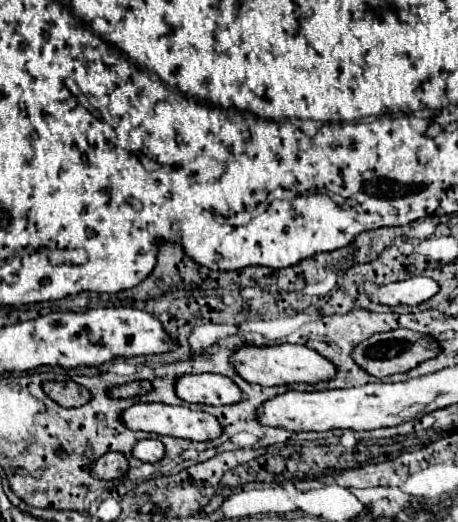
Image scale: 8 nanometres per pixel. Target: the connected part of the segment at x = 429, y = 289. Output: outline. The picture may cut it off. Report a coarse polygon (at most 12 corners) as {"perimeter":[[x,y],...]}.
{"perimeter":[[432,278],[378,288],[370,300],[388,306],[420,304],[438,292]]}

